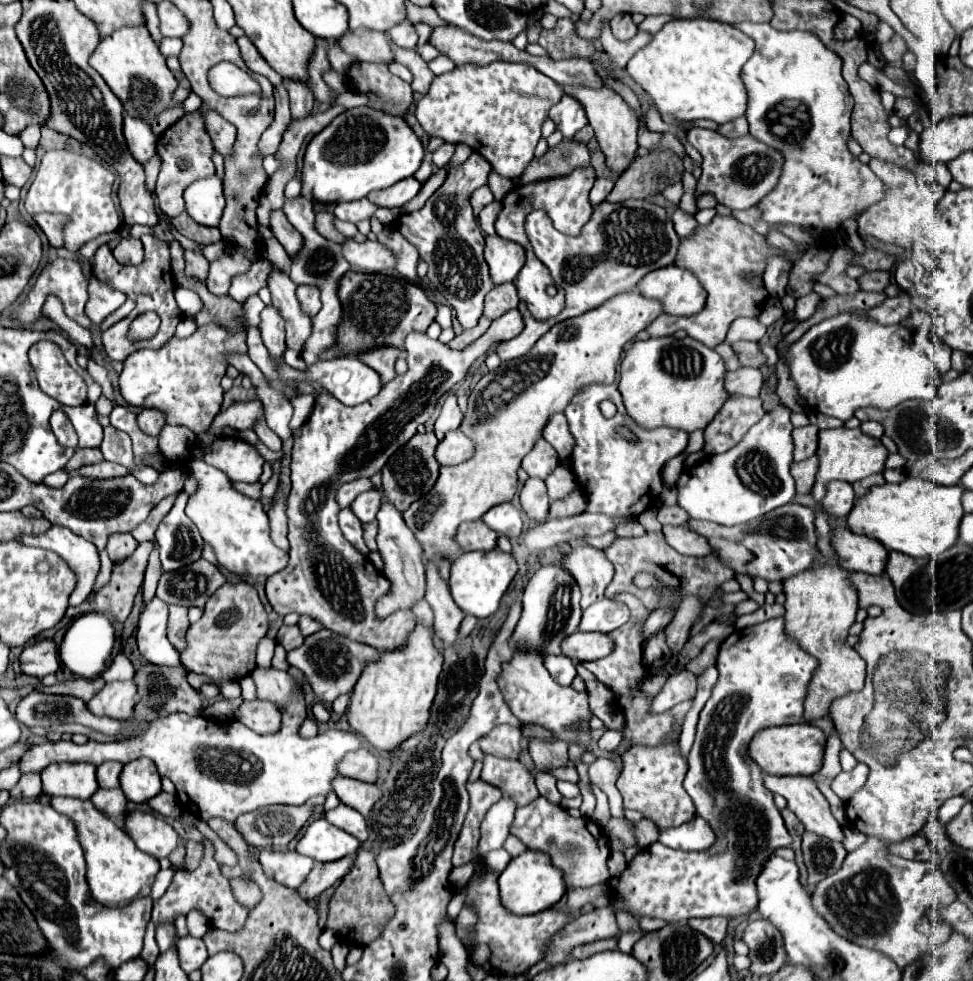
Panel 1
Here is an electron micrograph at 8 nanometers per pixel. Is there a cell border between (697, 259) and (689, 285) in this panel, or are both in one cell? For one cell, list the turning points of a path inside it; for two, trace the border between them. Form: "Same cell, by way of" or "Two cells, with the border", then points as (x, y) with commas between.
Two cells, with the border (665, 314), (678, 317), (689, 317), (698, 314), (703, 311), (708, 296), (707, 291), (703, 288), (695, 274), (687, 269), (679, 268), (675, 263)

